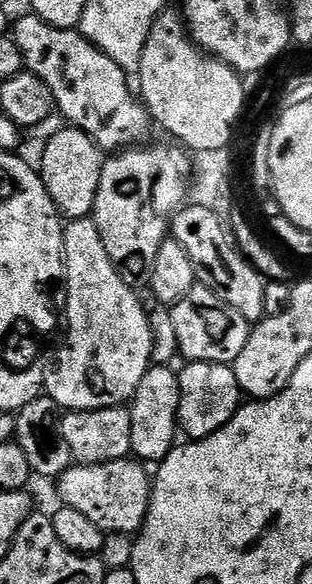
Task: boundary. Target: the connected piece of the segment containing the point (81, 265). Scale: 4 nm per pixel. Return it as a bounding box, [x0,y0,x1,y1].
[47,216,152,411]

